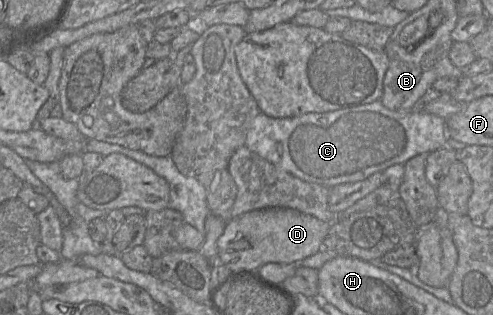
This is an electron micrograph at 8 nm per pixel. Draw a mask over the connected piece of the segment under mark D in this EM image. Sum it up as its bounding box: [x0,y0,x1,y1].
[217,208,330,270]

